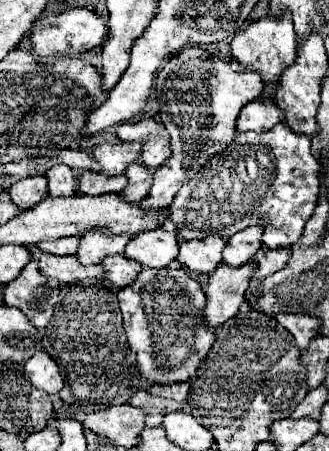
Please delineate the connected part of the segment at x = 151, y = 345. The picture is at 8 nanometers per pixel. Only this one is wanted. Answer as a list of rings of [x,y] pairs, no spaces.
[[[142,268],[138,278],[118,292],[118,302],[124,314],[124,330],[128,334],[128,344],[138,356],[142,378],[146,378],[148,384],[162,384],[162,374],[168,374],[168,384],[188,380],[196,372],[196,368],[204,360],[204,354],[208,354],[214,342],[214,334],[208,334],[208,330],[204,330],[204,292],[196,278],[192,278],[192,274],[184,268]]]

